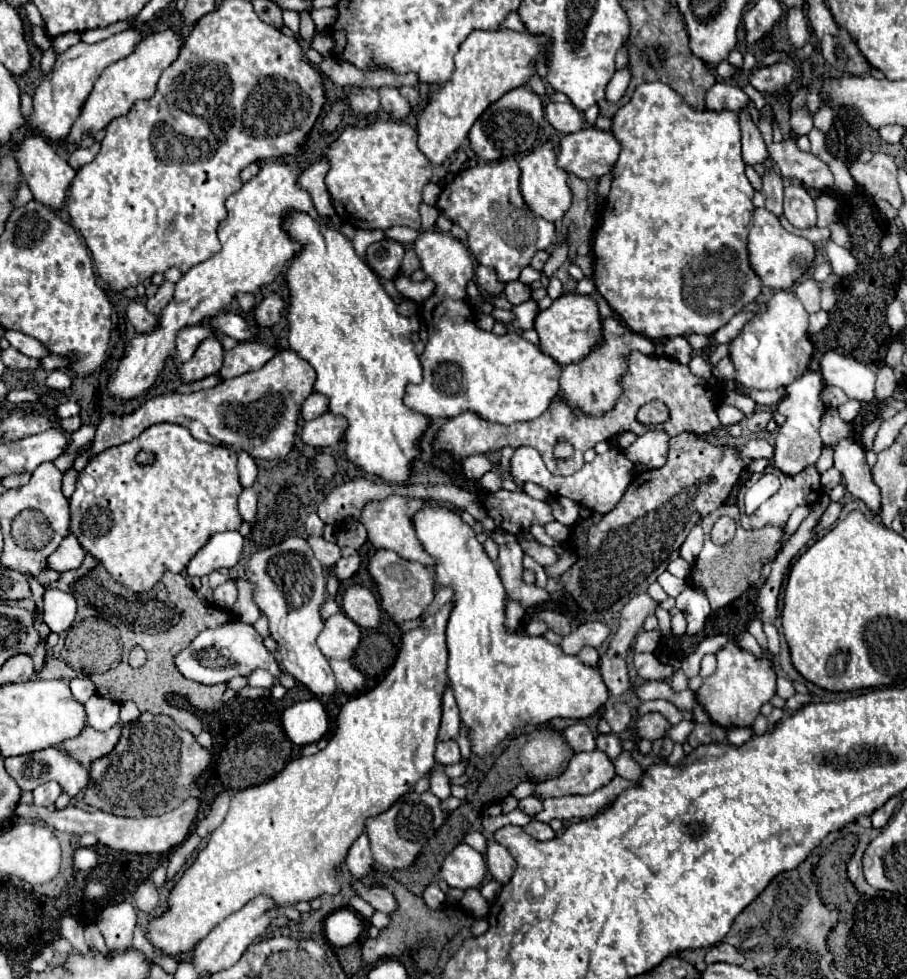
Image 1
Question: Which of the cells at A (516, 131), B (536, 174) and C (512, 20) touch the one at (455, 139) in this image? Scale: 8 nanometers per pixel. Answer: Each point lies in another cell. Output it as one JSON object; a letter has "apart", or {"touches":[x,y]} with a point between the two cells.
{"A":{"touches":[489,105]},"B":"apart","C":{"touches":[511,29]}}

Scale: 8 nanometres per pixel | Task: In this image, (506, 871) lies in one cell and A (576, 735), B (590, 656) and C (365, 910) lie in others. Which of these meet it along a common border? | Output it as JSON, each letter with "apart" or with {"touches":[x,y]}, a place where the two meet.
{"A":"apart","B":"apart","C":"apart"}

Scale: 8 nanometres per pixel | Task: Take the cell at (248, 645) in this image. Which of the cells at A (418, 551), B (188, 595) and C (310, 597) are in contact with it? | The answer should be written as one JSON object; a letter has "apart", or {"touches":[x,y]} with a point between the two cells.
{"A":"apart","B":{"touches":[188,645]},"C":{"touches":[278,661]}}

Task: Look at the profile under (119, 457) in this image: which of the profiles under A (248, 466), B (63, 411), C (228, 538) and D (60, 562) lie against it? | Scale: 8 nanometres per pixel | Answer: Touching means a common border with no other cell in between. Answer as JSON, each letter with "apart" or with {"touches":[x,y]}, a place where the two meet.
{"A":{"touches":[238,472]},"B":"apart","C":{"touches":[208,541]},"D":{"touches":[78,541]}}

